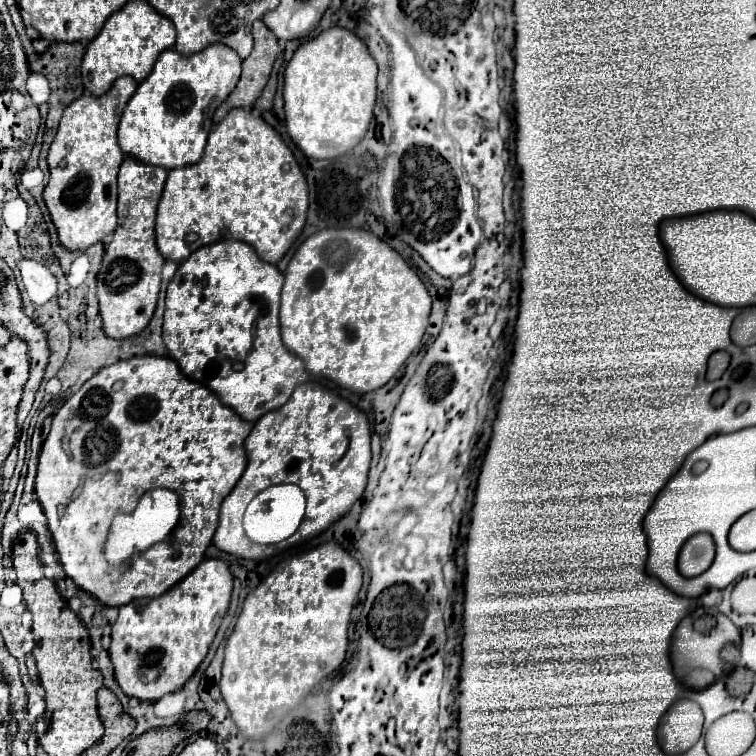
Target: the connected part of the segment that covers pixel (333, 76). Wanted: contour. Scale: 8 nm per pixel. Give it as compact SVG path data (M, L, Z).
M344 27L324 29L320 35L302 43L284 71L284 111L286 129L292 141L302 149L306 157L332 159L348 153L366 135L374 103L376 103L376 75L378 67L370 55L366 43Z

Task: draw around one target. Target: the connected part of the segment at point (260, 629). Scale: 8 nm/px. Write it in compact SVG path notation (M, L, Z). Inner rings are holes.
M330 539L318 547L284 559L266 579L260 581L256 589L248 593L236 627L226 641L220 679L222 697L232 719L246 737L262 739L268 735L274 725L314 689L318 681L330 675L346 659L350 613L362 583L360 563L338 541Z

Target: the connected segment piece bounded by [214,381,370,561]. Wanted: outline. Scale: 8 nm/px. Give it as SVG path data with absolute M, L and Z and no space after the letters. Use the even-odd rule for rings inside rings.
M306 381L294 389L294 393L286 405L262 415L254 423L254 429L250 431L250 435L244 441L244 449L246 449L246 457L248 457L246 471L242 473L236 487L228 493L228 497L220 505L220 523L214 533L214 545L218 549L232 553L236 557L242 557L242 559L262 561L286 547L292 547L304 539L310 539L310 537L326 531L332 521L340 519L346 511L350 511L354 501L358 497L362 497L366 479L368 479L368 467L370 467L370 423L368 423L368 417L364 411L354 407L350 401L346 401L332 389L328 389L320 383ZM278 483L294 483L294 485L302 487L306 501L308 501L306 521L302 523L302 527L298 527L298 531L286 543L278 543L274 547L262 547L262 545L250 543L250 539L246 537L244 527L242 527L242 515L244 515L250 499L254 495L258 495L258 491L264 491L266 487L278 485Z

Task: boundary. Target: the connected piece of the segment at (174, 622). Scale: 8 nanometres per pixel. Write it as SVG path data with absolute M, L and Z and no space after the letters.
M204 559L190 575L186 575L178 585L160 597L136 599L128 605L122 605L118 619L112 625L112 643L108 649L112 665L116 665L114 675L122 691L140 701L158 701L160 697L178 691L206 657L208 647L228 611L232 585L234 577L222 559Z

